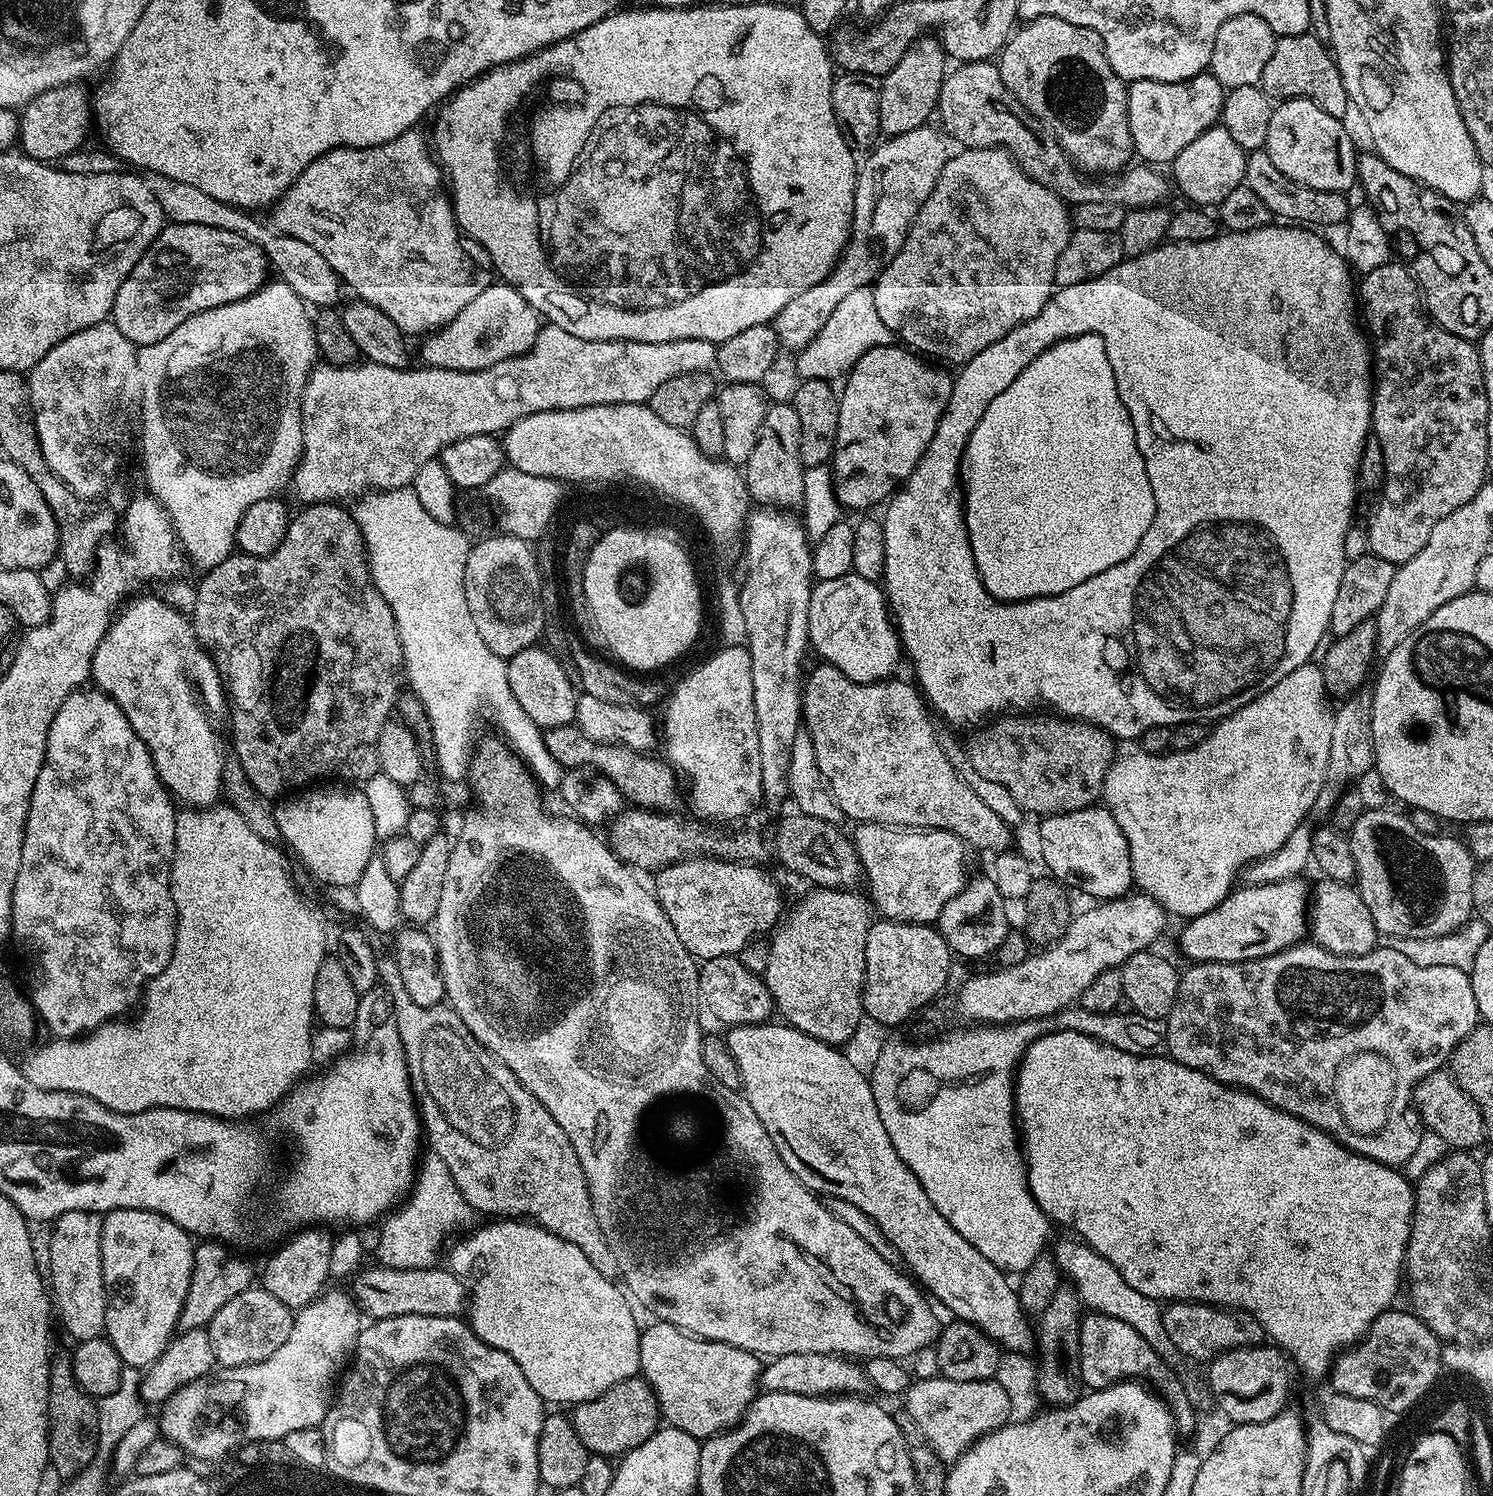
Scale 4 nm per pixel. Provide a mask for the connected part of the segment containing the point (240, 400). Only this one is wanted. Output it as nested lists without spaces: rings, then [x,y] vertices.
[[[276,278],[265,283],[260,291],[245,300],[230,302],[226,306],[214,306],[210,310],[202,310],[186,318],[186,322],[182,322],[178,330],[170,330],[170,334],[166,334],[162,342],[145,344],[137,351],[138,374],[142,374],[142,398],[144,399],[142,423],[138,428],[138,448],[140,444],[141,450],[144,451],[144,480],[148,483],[147,491],[156,497],[156,501],[164,507],[166,514],[172,519],[172,529],[176,532],[181,548],[184,549],[185,557],[191,563],[193,560],[200,570],[218,566],[218,562],[233,555],[236,548],[238,522],[242,522],[242,514],[246,514],[246,510],[250,510],[254,502],[262,502],[271,496],[279,497],[280,491],[283,488],[285,491],[291,485],[292,476],[296,472],[304,449],[300,396],[304,393],[308,375],[318,363],[318,349],[312,321],[309,305],[294,290],[290,290],[290,286],[286,286],[283,280]]]

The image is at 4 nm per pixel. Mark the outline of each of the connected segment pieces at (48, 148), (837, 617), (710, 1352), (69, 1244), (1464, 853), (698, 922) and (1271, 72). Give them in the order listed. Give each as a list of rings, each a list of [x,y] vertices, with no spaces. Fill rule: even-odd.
[[[79,83],[58,86],[38,94],[38,98],[24,105],[19,113],[19,151],[35,160],[56,162],[59,156],[68,156],[83,146],[88,127],[93,127],[94,113],[90,107],[89,93],[84,93],[80,87]]]
[[[850,571],[842,578],[830,578],[813,583],[808,615],[808,643],[811,651],[820,655],[826,664],[833,664],[846,678],[863,684],[873,684],[889,679],[902,661],[900,633],[896,630],[894,617],[888,607],[888,596],[877,581],[862,578]]]
[[[652,1322],[649,1328],[645,1327],[640,1333],[640,1372],[654,1390],[663,1423],[669,1428],[682,1430],[701,1442],[709,1436],[735,1428],[740,1423],[758,1395],[761,1371],[761,1357],[753,1352],[730,1346],[726,1342],[703,1340],[700,1336],[693,1336],[691,1332],[675,1328],[672,1324]]]
[[[67,1211],[53,1221],[50,1244],[48,1246],[48,1280],[52,1298],[60,1312],[65,1330],[74,1338],[73,1341],[92,1340],[104,1332],[107,1292],[104,1286],[101,1258],[101,1236],[103,1215],[90,1211]]]
[[[1369,807],[1354,822],[1350,830],[1356,879],[1354,887],[1359,892],[1370,918],[1374,918],[1377,933],[1385,937],[1432,938],[1435,935],[1450,934],[1470,920],[1472,911],[1472,879],[1477,870],[1468,845],[1452,836],[1431,836],[1419,832],[1412,820],[1400,812],[1388,808]]]
[[[696,856],[655,873],[656,901],[692,957],[706,961],[720,955],[735,956],[742,946],[771,933],[781,923],[780,888],[762,868],[755,863]]]
[[[1309,31],[1277,39],[1274,54],[1270,54],[1266,67],[1262,70],[1259,88],[1273,102],[1286,100],[1314,102],[1335,120],[1344,120],[1348,108],[1350,109],[1346,86],[1342,82],[1342,74],[1336,65],[1335,56],[1332,55],[1329,45],[1318,42],[1318,38],[1314,38]]]

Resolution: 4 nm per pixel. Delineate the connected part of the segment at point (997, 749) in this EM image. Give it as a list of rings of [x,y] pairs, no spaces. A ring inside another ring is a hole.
[[[1004,714],[989,728],[981,727],[972,740],[968,760],[984,780],[1008,791],[1008,796],[1024,812],[1033,812],[1036,818],[1091,808],[1103,797],[1106,774],[1117,759],[1117,741],[1095,724],[1077,722],[1059,715],[1032,716],[1036,714]]]

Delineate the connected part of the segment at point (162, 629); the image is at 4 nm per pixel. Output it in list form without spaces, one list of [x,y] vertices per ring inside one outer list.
[[[144,596],[141,600],[134,601],[133,604],[127,604],[128,603],[125,603],[123,607],[119,609],[118,615],[113,619],[112,624],[106,630],[106,634],[94,654],[94,658],[92,659],[92,675],[90,677],[91,683],[95,685],[99,691],[109,696],[122,710],[122,714],[126,714],[130,726],[134,730],[134,734],[138,734],[138,738],[142,738],[146,750],[150,750],[150,758],[154,762],[158,778],[162,781],[164,787],[168,789],[169,793],[171,793],[181,805],[189,808],[213,807],[213,805],[219,801],[216,799],[221,799],[224,790],[224,761],[226,759],[226,753],[224,753],[223,746],[220,745],[220,736],[216,733],[216,728],[212,725],[212,720],[208,717],[207,710],[200,705],[200,700],[212,712],[220,712],[223,708],[225,711],[226,689],[223,680],[220,679],[220,672],[216,668],[216,663],[212,661],[212,657],[208,655],[205,648],[200,644],[200,641],[196,639],[196,632],[192,629],[191,619],[189,619],[185,613],[183,616],[178,609],[171,608],[166,601],[159,600],[156,596]]]

